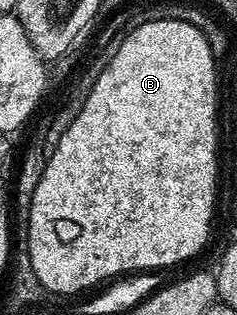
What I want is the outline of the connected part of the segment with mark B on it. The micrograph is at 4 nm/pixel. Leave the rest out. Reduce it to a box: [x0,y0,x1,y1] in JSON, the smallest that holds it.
[27,17,218,294]

